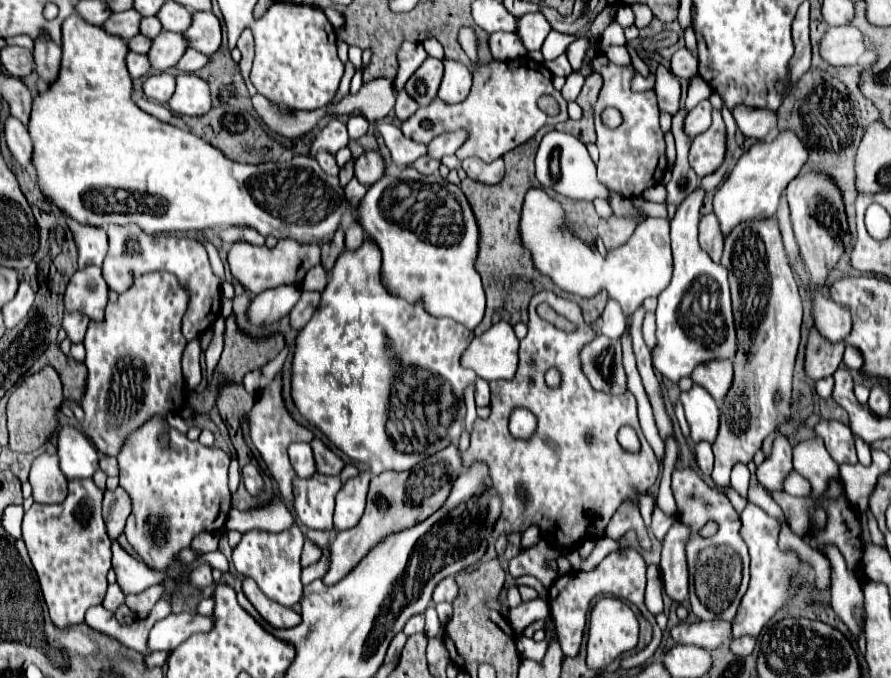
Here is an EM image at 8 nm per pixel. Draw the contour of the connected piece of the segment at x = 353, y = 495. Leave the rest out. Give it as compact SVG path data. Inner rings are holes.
M360 472L356 478L350 478L336 496L334 512L334 534L352 528L360 522L366 506L366 492L370 484L370 472Z

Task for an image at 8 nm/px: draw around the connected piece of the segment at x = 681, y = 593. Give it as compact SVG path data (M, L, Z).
M674 522L662 546L660 570L662 570L664 592L678 604L682 604L688 598L688 568L684 556L684 544L688 540L688 534L690 530L686 526Z

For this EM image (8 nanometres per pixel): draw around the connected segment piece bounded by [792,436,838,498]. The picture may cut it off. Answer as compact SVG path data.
M814 436L806 442L798 442L793 448L792 464L812 484L812 498L824 494L830 478L838 478L838 464L830 458L824 440Z

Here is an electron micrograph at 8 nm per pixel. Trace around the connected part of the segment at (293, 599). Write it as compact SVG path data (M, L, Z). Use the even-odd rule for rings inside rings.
M294 524L290 530L280 532L280 534L272 534L272 532L262 532L262 530L250 530L242 536L240 544L234 548L232 554L232 562L236 566L236 570L242 576L250 576L254 578L254 582L258 584L258 588L272 598L274 602L280 602L282 606L296 606L302 602L302 594L304 594L304 586L300 582L300 552L302 552L302 544L304 544L304 536L300 532L300 528Z

